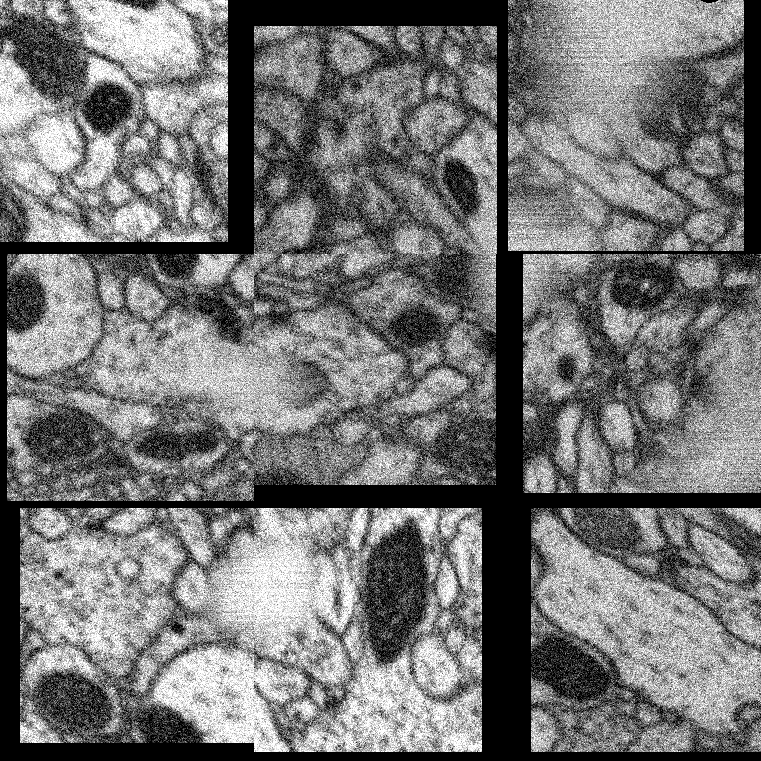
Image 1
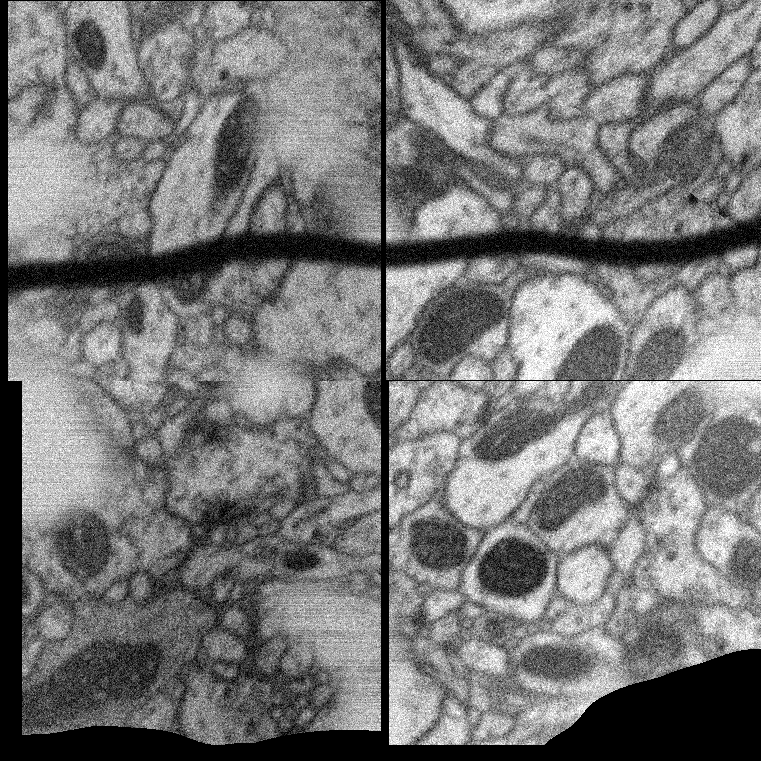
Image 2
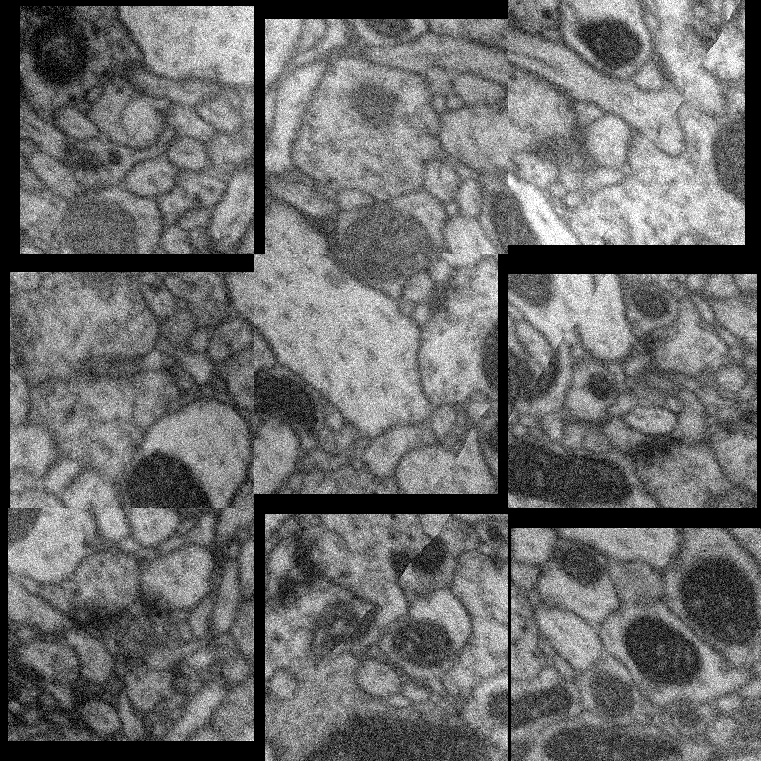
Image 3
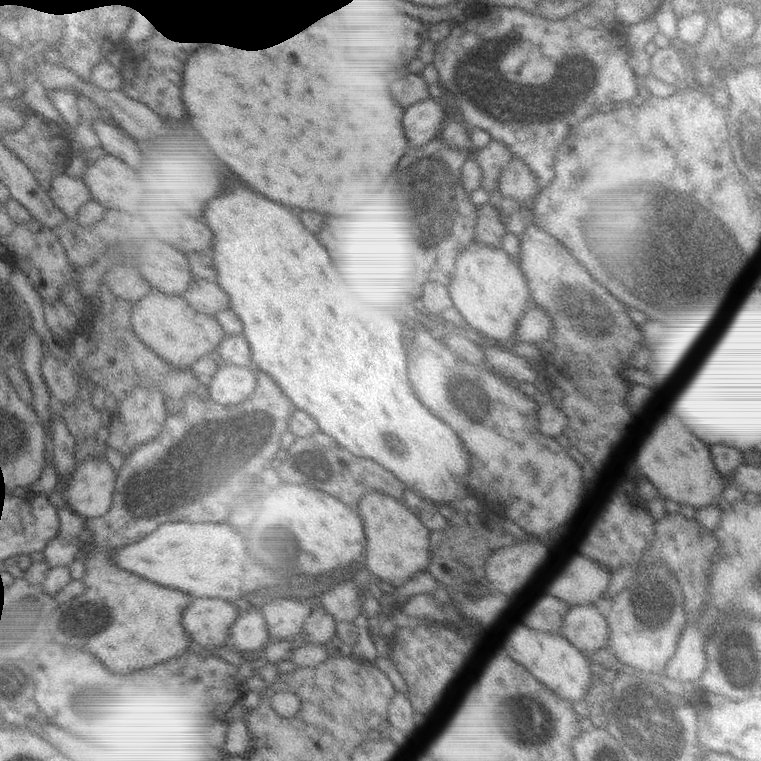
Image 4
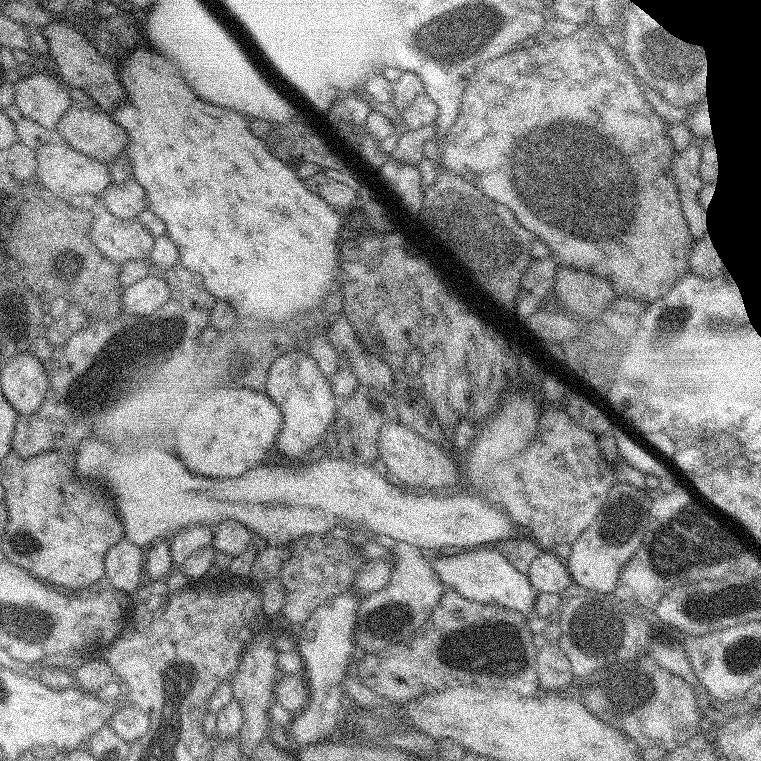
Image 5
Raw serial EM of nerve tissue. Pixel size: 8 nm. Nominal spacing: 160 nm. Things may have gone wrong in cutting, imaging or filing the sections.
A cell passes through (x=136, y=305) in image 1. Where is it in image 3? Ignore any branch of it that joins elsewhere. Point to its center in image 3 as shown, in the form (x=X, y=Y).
(x=153, y=525)

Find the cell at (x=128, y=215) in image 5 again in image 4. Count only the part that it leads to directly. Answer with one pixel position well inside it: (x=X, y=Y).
(x=208, y=297)

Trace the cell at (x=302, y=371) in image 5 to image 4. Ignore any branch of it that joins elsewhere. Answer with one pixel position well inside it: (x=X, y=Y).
(x=398, y=544)

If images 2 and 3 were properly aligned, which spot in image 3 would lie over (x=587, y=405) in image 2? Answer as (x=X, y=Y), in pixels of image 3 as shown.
(x=535, y=482)

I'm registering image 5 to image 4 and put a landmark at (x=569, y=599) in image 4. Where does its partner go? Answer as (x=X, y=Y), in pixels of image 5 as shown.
(x=532, y=546)

